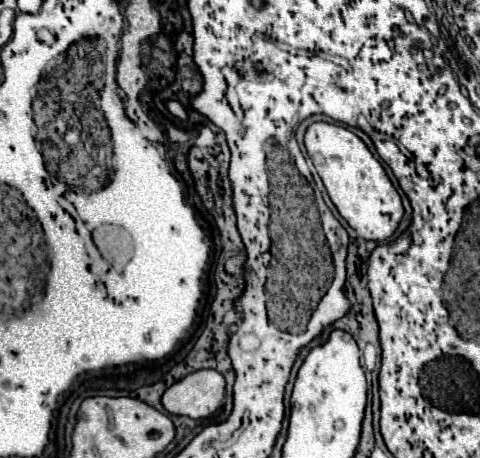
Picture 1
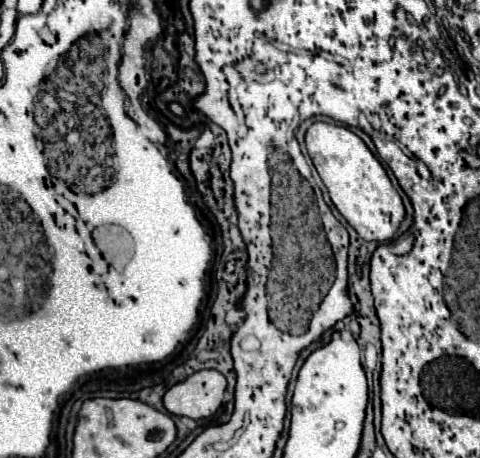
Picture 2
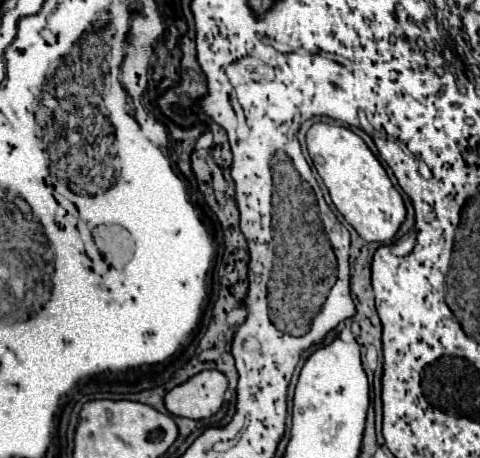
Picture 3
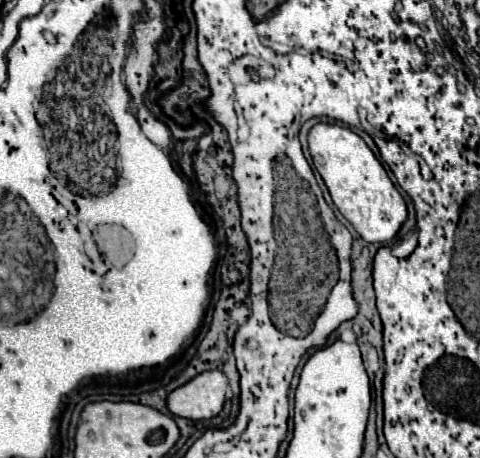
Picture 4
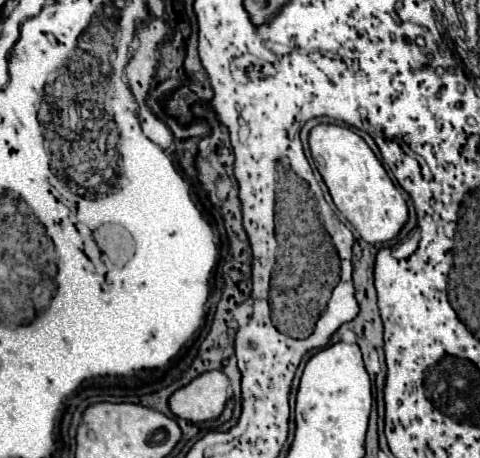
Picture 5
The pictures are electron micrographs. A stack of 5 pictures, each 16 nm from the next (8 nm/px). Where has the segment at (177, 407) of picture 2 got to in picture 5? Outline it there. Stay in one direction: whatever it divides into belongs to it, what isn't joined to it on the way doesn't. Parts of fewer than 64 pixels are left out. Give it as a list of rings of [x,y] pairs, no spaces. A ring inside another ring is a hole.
[[[220,370],[204,372],[190,384],[178,388],[170,398],[168,406],[174,416],[190,422],[204,422],[216,418],[226,404],[228,378]]]

